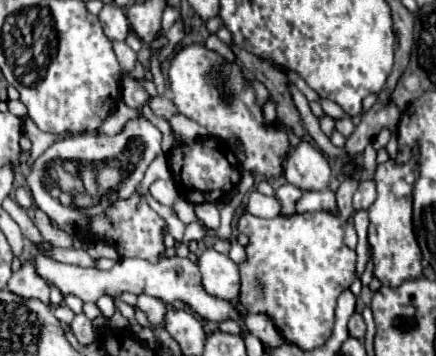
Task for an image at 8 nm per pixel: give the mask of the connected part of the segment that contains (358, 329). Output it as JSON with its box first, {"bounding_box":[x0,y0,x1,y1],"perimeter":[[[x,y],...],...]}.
{"bounding_box":[348,314,366,340],"perimeter":[[[352,314],[350,322],[348,322],[348,332],[350,332],[352,338],[358,338],[358,340],[364,338],[364,334],[366,334],[366,324],[364,324],[362,314]]]}

